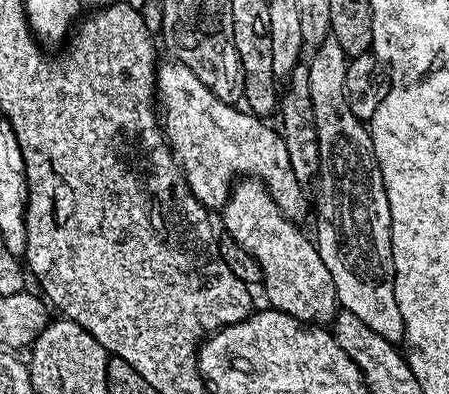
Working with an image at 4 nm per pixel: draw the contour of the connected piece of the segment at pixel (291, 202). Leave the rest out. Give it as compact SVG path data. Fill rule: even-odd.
M166 58L166 61L163 63L161 61L157 65L155 89L157 111L161 117L164 115L163 137L171 150L174 162L180 166L183 182L189 188L190 194L196 196L198 202L207 208L221 208L230 197L235 179L239 176L253 176L265 182L274 203L281 208L287 218L299 220L298 218L305 216L307 191L300 184L300 180L296 180L296 172L292 170L292 164L288 160L288 148L275 127L273 130L272 127L265 126L262 123L265 121L257 114L251 114L237 105L230 105L217 99L190 68L173 58Z

